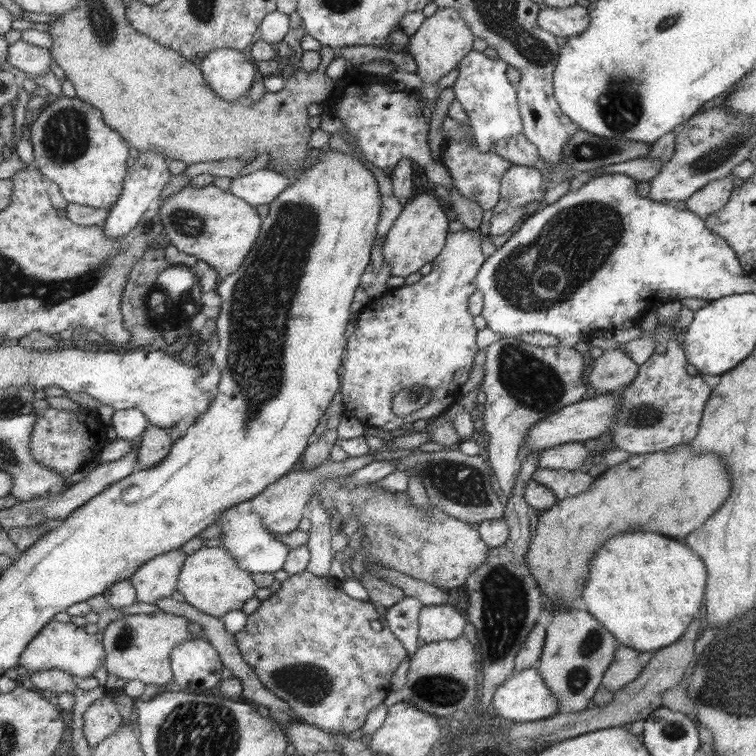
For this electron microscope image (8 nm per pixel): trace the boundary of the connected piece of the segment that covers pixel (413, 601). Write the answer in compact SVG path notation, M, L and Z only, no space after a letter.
M406 597L401 603L386 609L386 623L393 628L394 635L413 656L418 650L419 615L423 605L417 598Z

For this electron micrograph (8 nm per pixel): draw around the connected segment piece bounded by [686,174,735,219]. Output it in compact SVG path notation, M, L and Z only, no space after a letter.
M730 174L724 179L712 180L704 188L696 191L686 201L688 210L703 219L714 214L714 211L718 212L730 201L735 190L733 178Z

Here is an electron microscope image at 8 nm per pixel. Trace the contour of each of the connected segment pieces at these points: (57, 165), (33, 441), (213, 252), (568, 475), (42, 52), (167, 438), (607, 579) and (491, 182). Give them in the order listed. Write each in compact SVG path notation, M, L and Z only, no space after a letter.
M60 96L40 113L32 126L34 164L46 179L54 181L68 202L108 209L124 191L129 142L105 124L98 108L76 97Z
M50 407L46 410L33 410L32 413L37 420L28 442L32 449L30 454L38 464L56 470L65 480L73 478L78 470L90 464L110 442L106 436L108 426L100 421L96 409L82 408L76 412L67 412Z
M212 182L205 188L186 187L157 205L169 242L180 252L206 262L218 273L222 270L229 275L237 272L261 234L256 207L252 208L233 193L216 188Z
M539 468L533 475L533 479L552 490L558 500L588 491L595 481L588 472L582 472L579 469L567 471L549 468Z
M20 39L9 46L7 62L34 78L34 76L42 76L50 70L52 58L50 50Z
M151 425L138 442L138 462L136 470L149 470L152 466L160 464L169 456L173 448L173 439L169 430Z
M626 532L606 540L594 553L582 598L588 607L587 612L616 638L619 645L640 652L658 652L685 635L702 606L708 580L709 570L705 562L684 544L654 532Z
M450 116L444 118L442 135L444 136L445 142L443 143L441 163L447 169L458 191L465 198L478 202L483 211L489 211L501 203L500 191L502 178L514 165L504 160L504 158L497 156L493 150L489 150L489 152L486 153L479 152L475 141L471 145L460 141L466 131L463 131L457 122L458 121L452 119Z

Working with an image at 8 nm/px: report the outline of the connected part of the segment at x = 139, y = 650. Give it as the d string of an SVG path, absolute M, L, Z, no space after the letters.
M164 613L134 614L123 620L112 622L105 628L104 648L108 669L106 690L122 692L131 680L139 680L145 685L155 684L158 687L167 685L173 680L172 660L170 656L178 644L195 638L188 631L188 620Z

